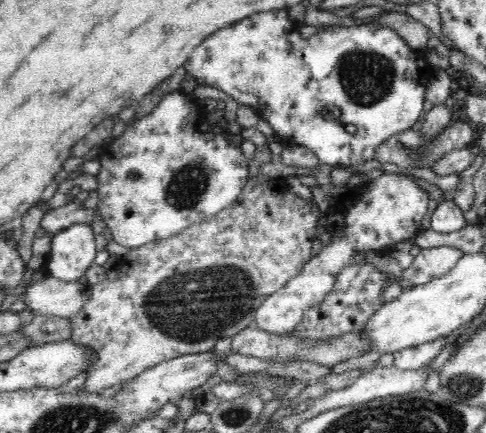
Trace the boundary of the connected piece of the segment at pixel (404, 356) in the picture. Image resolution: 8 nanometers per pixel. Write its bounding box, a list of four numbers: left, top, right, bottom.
[393,337,448,370]

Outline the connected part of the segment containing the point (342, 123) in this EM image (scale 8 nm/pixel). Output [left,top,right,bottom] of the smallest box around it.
[186,10,433,166]

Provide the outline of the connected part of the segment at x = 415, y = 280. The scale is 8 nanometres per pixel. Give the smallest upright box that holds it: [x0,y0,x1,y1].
[402,246,462,285]

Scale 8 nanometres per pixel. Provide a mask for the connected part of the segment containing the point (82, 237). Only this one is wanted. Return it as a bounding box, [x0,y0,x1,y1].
[45,224,96,282]

